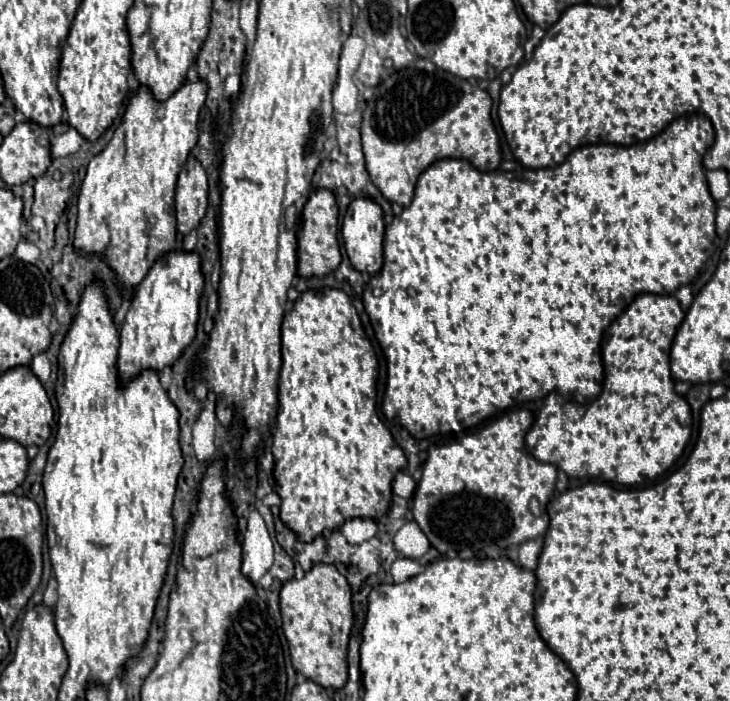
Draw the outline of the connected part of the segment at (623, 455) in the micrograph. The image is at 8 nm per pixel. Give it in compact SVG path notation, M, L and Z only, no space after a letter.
M644 293L606 329L602 351L604 351L604 389L590 405L574 405L558 393L550 393L544 399L544 407L526 433L526 447L542 463L552 463L562 469L568 477L604 477L618 485L642 485L666 473L676 459L682 455L690 439L690 407L672 389L674 381L670 375L670 347L676 335L684 311L672 295Z

